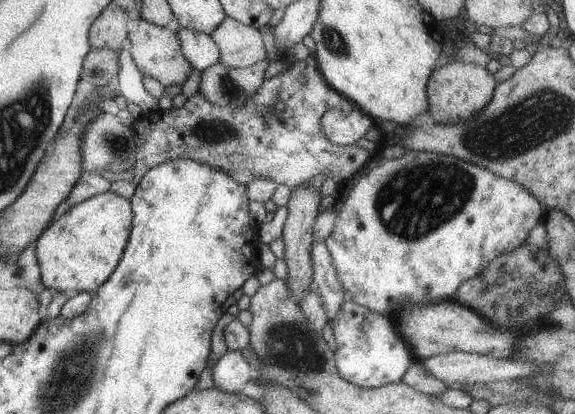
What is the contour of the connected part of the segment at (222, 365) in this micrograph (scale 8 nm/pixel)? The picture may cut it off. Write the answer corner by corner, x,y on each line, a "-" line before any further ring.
228,350
214,365
212,378
219,390
241,393
245,384
254,378
254,371
240,350

